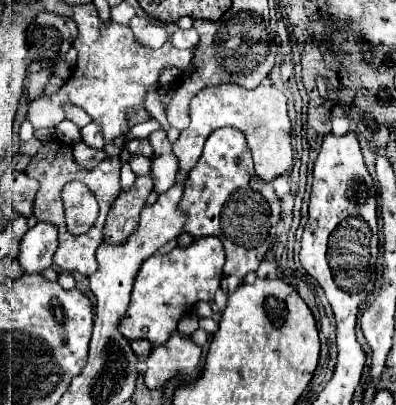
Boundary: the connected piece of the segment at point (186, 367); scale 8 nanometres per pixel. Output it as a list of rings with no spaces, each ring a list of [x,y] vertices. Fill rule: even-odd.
[[[182,333],[172,335],[172,339],[168,339],[168,343],[152,347],[152,353],[146,359],[146,365],[148,365],[148,369],[144,373],[146,387],[164,389],[170,379],[180,379],[180,381],[194,379],[200,373],[200,357],[202,357],[202,349],[198,345],[194,345],[188,337],[184,337]]]

